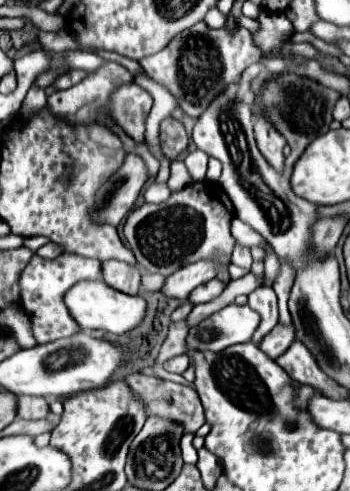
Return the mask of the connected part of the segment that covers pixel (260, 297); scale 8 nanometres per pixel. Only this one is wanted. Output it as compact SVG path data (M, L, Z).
M260 289L248 295L248 305L252 305L254 311L260 311L262 317L262 323L252 337L252 343L260 345L260 341L278 325L278 297L274 289Z

